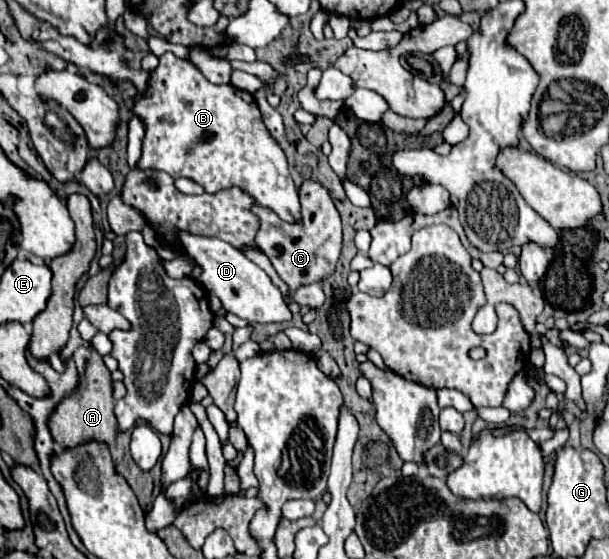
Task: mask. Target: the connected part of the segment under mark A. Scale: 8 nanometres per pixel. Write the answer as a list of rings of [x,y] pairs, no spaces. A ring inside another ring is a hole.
[[[91,349],[91,357],[87,359],[85,371],[79,377],[79,387],[75,387],[75,391],[71,391],[71,395],[67,395],[67,399],[63,399],[63,403],[57,403],[57,407],[53,409],[53,413],[47,419],[47,427],[53,435],[53,441],[55,441],[57,449],[75,447],[75,445],[85,443],[89,439],[105,441],[111,449],[115,469],[127,479],[127,483],[131,485],[131,489],[135,491],[135,495],[139,499],[139,505],[143,509],[151,509],[155,497],[159,495],[159,491],[162,489],[161,461],[168,451],[171,435],[159,433],[162,443],[162,456],[150,471],[141,470],[141,467],[131,459],[129,451],[131,435],[117,431],[117,421],[115,421],[115,415],[113,415],[113,399],[111,399],[111,375],[109,375],[109,369],[103,365],[101,355],[95,349]]]

